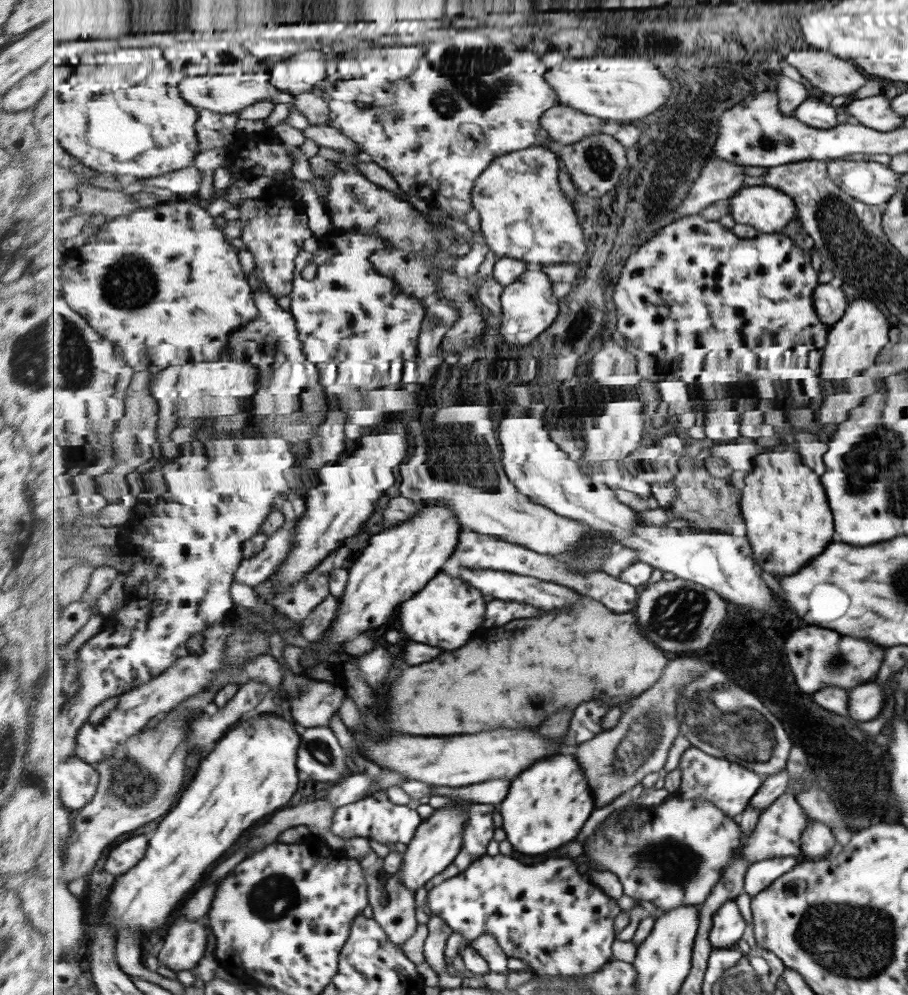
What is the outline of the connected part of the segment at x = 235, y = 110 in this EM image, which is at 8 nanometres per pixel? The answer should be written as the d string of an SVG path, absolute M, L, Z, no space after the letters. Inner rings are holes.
M217 74L217 76L191 76L181 82L183 98L186 98L197 110L206 108L220 114L240 114L243 109L271 98L275 104L291 103L295 96L283 92L271 84L271 76L229 76L229 74Z

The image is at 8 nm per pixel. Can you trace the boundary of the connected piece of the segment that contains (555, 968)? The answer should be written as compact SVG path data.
M483 856L465 872L435 885L427 895L427 911L440 916L461 932L467 941L493 934L509 958L518 958L529 966L528 974L551 978L589 978L613 959L612 946L618 939L615 922L621 912L617 899L610 898L596 886L587 872L577 872L574 858L553 858L543 864L523 864L510 856Z

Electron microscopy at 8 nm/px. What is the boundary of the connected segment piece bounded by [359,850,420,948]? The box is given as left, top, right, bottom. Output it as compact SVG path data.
M375 850L366 854L359 860L366 872L369 886L370 906L373 910L373 918L386 930L387 936L398 947L404 948L407 941L418 932L417 918L415 918L415 891L409 889L399 876L386 870L385 858L381 858Z

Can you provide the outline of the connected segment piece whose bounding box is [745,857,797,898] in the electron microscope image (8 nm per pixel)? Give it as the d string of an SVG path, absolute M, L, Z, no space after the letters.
M775 858L749 866L745 879L745 893L751 898L763 892L784 874L791 872L797 866L797 858Z

